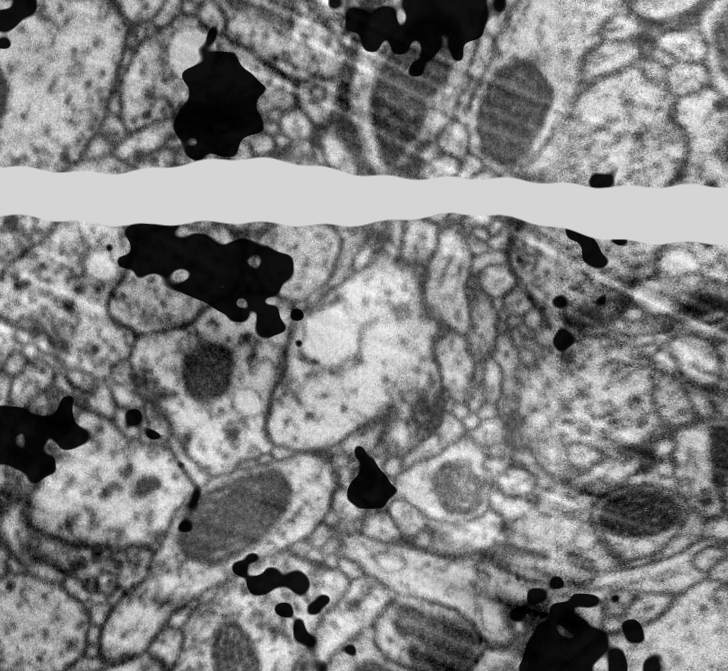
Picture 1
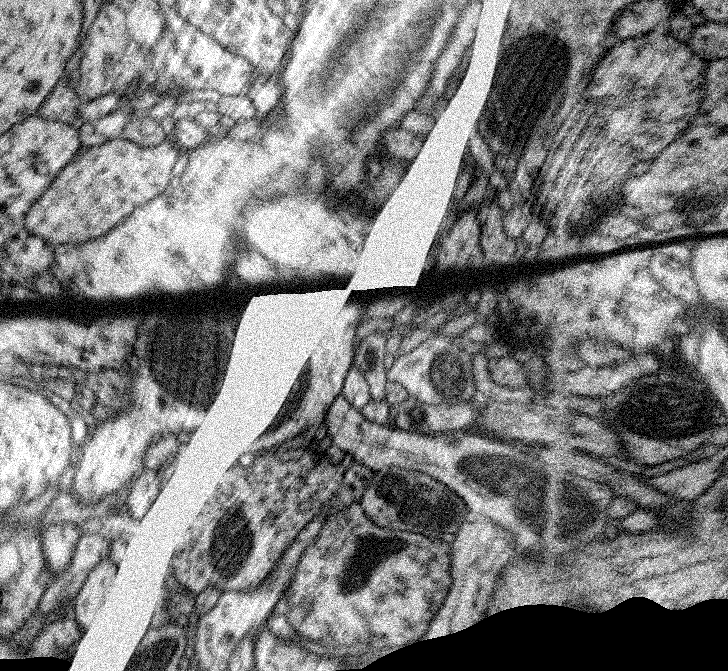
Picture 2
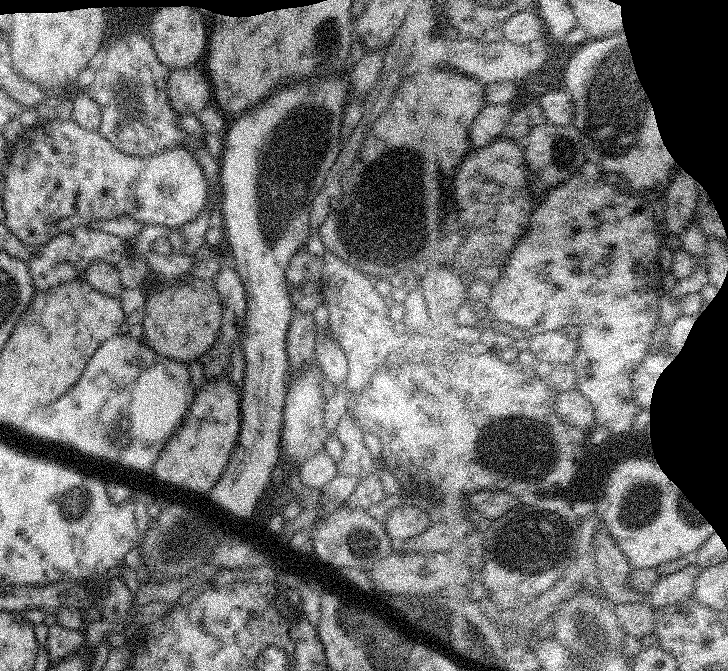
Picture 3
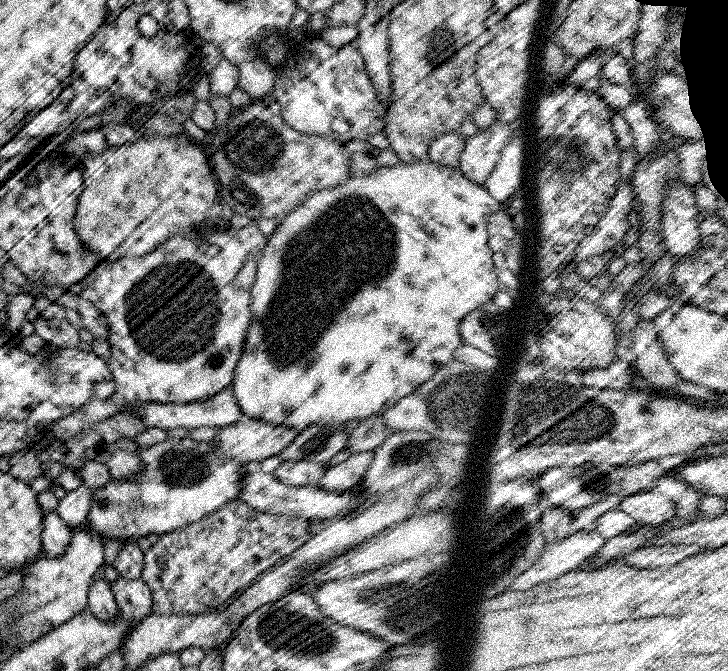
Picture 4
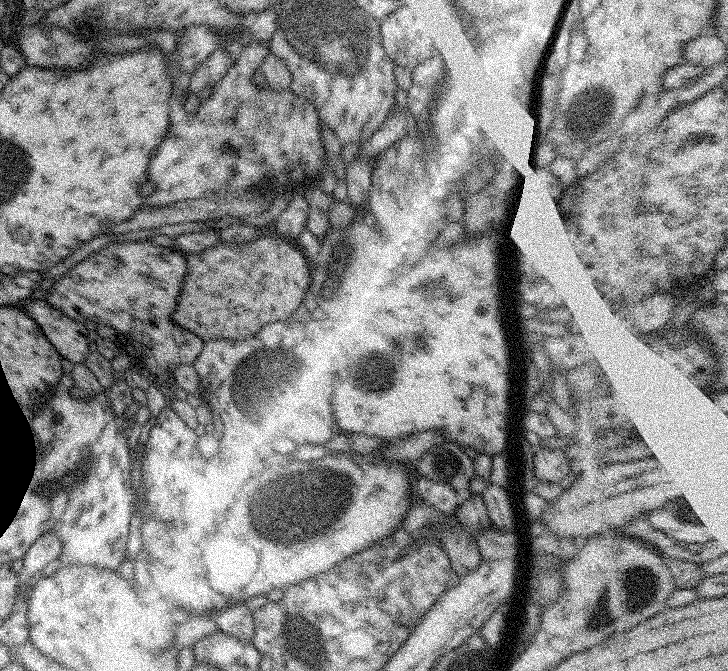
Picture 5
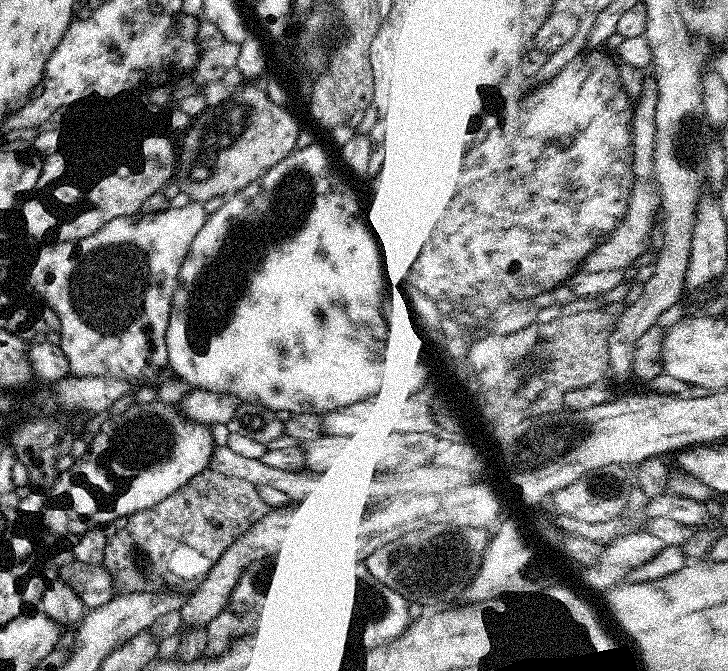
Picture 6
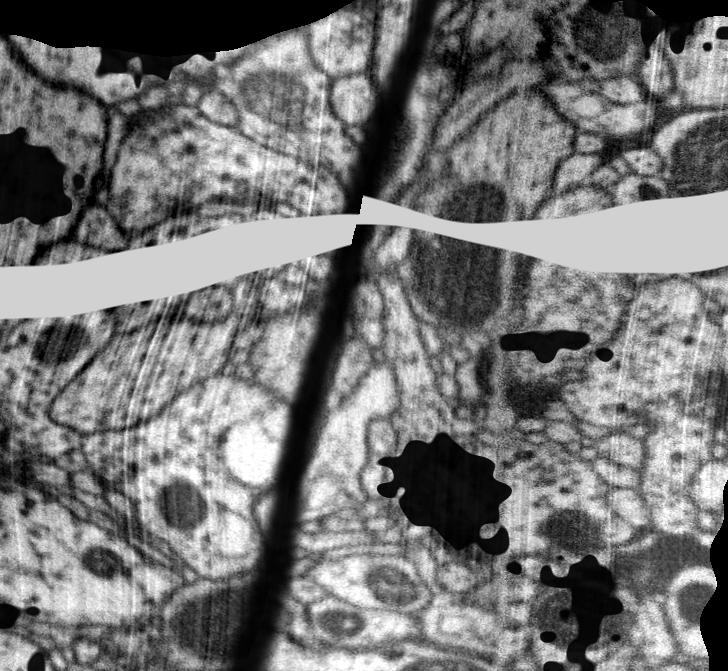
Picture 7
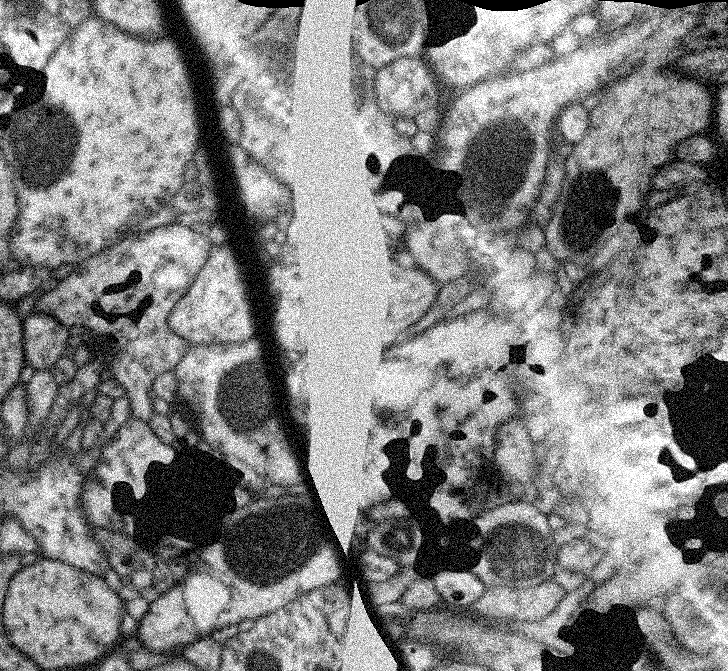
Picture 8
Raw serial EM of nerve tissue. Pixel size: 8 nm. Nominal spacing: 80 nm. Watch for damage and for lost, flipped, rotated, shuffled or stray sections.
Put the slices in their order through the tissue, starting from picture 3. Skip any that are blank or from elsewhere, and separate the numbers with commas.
3, 7, 2, 1, 8, 5, 6, 4

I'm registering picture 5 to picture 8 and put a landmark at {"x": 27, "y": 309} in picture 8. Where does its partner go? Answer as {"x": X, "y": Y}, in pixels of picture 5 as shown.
{"x": 35, "y": 312}

